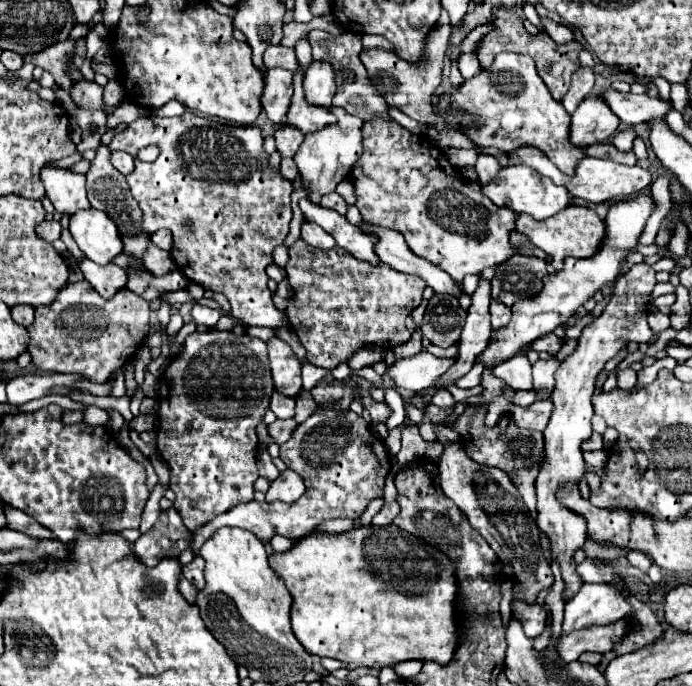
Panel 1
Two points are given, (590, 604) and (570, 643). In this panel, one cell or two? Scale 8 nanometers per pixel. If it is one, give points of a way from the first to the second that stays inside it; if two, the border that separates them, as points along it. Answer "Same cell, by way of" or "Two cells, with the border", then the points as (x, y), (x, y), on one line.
Two cells, with the border (563, 635), (576, 632), (577, 630), (593, 629), (597, 626), (608, 626), (609, 624), (621, 621), (622, 619), (626, 619)

